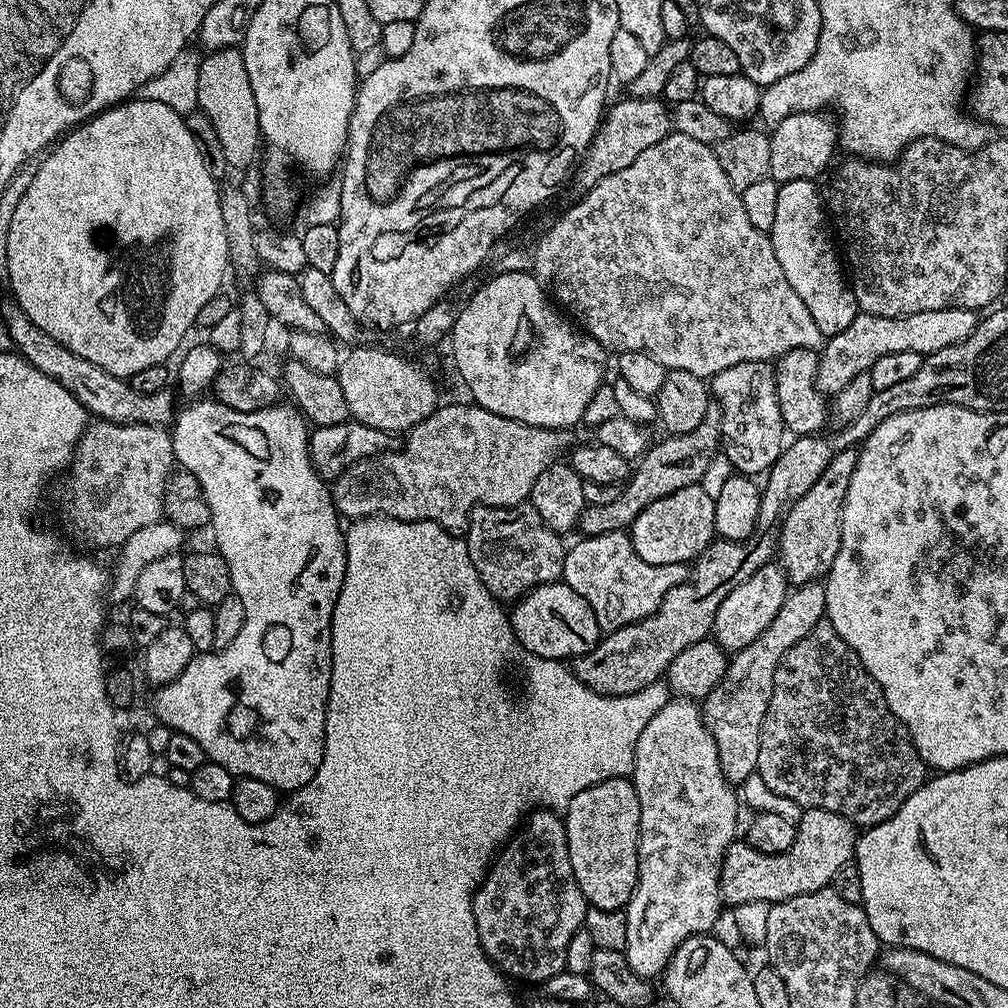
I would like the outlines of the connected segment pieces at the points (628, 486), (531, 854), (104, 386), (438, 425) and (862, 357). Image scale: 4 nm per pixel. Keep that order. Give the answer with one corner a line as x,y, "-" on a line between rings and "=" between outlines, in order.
708,403
706,418
702,418
702,422
698,422
698,426
690,430
690,434
664,439
668,440
662,441
657,448
656,445
649,447
648,451
640,457
634,471
620,488
618,498
614,498
614,502
606,502
606,506
589,504
585,507
578,525
579,531
582,530
584,536
631,529
634,518
638,518
638,514
642,514
642,510
646,510
650,502
658,498
666,498
666,494
674,494
674,490
682,490
682,486
701,483
710,462
717,456
722,444
719,404
=
538,808
528,813
520,827
504,841
484,873
483,881
472,896
472,913
480,945
489,960
505,977
517,976
520,980
543,982
566,969
566,946
579,928
590,905
574,878
570,866
570,850
563,819
557,813
=
9,302
5,306
2,321
6,330
9,331
13,349
29,364
42,370
42,374
66,386
66,390
70,390
70,394
74,394
74,398
78,398
80,405
96,420
109,420
115,424
159,424
161,426
173,423
178,403
176,404
175,398
171,396
171,391
139,392
134,390
125,377
106,374
102,366
94,366
94,362
86,362
86,358
78,358
78,354
66,350
62,342
54,342
54,338
50,338
46,330
38,330
38,326
30,322
30,318
15,302
=
467,402
468,404
448,404
437,407
435,412
431,412
425,420
420,424
416,424
407,433
404,448
397,447
395,450
387,452
379,452
376,456
367,456
358,462
354,462
346,471
341,472
339,476
331,481
330,491
332,493
332,505
336,507
337,513
341,517
347,518
349,521
365,520
371,516
385,516
386,518
394,518
395,520
429,520
435,524
441,524
446,531
453,534
460,534
465,531
466,521
469,519
469,513
473,512
479,506
486,508
506,508
514,507
516,504
525,503
530,496
530,485
538,478
538,474
542,474
542,470
549,468
551,464
557,463
561,459
560,456
569,451
577,443
578,437
573,429
570,428
539,428
538,426
530,426
522,422
514,422
510,418
502,418
498,414
494,414
490,410
481,408
475,402
=
970,308
922,310
922,314
910,314
909,316
899,316
898,318
882,318
874,314
860,312
854,318
854,322
850,322
850,326
846,326
846,330
827,337
826,343
819,349
820,361
818,362
816,385
822,393
835,394
842,390
842,386
848,385
853,378
858,378
858,374
872,368
874,362
878,362
878,358
883,358
885,354
898,354
901,350
914,350
926,357
932,352
942,350
946,346
962,342
976,329
977,323
977,313

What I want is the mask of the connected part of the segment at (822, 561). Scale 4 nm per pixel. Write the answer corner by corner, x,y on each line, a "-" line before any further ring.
847,448
838,452
822,470
822,478
794,502
794,506
784,515
778,529
778,563
784,570
793,585
811,584
827,577
834,566
834,558
838,558
838,546
842,542
842,506
846,502
846,490
850,490
850,478
854,478
854,466
858,466
859,451
856,448

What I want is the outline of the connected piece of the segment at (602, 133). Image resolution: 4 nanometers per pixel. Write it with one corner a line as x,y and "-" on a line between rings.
632,96
628,100
620,100
616,105
605,111
599,128
596,129
596,137
588,145
574,172
576,184
581,193
588,192
602,178
610,174
618,174
618,170
626,170
642,150
650,150
662,138
666,138
673,131
672,113
669,105
663,99
638,98

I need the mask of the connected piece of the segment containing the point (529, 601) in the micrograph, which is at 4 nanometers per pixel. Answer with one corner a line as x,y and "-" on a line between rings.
563,582
540,584
521,596
510,608
512,629
516,641
529,656
541,656
551,660
571,661
577,656
594,650
601,638
598,618
590,610
590,602
582,594
574,594

